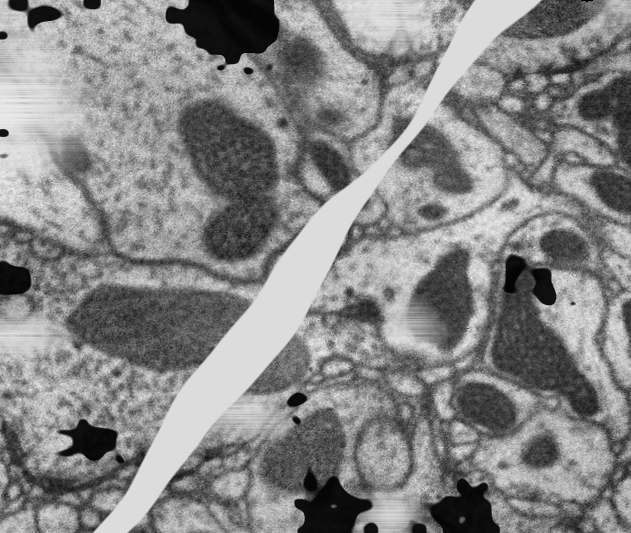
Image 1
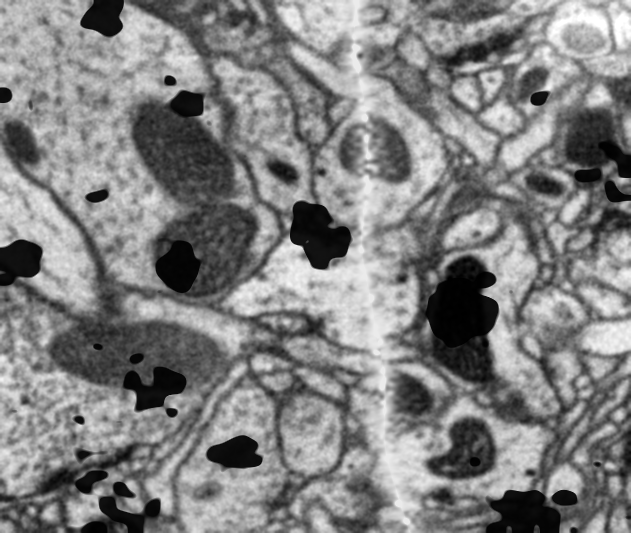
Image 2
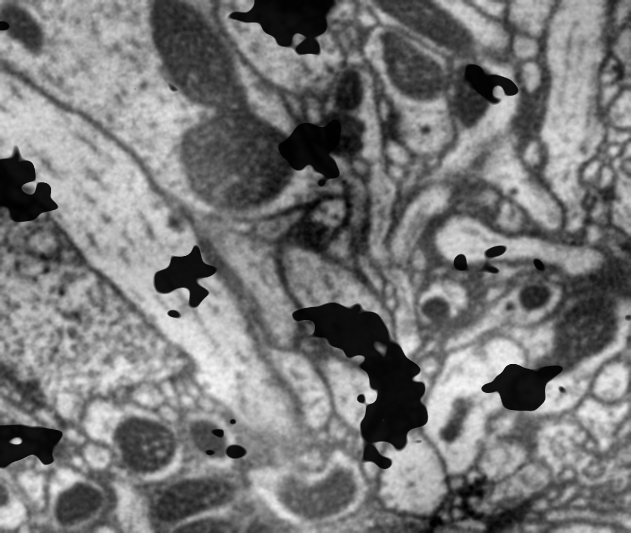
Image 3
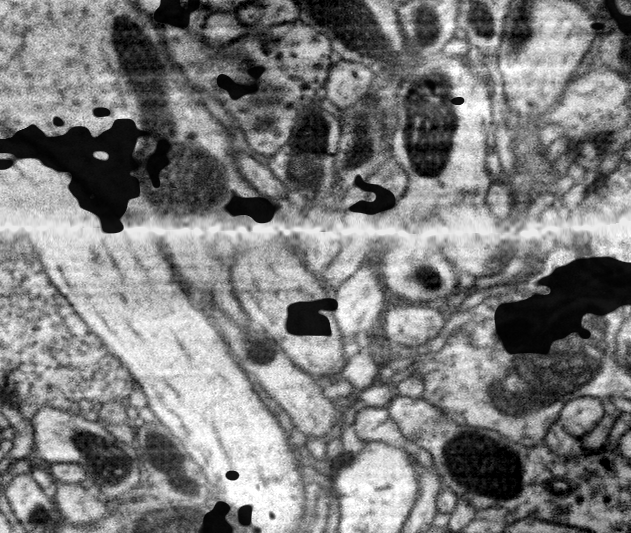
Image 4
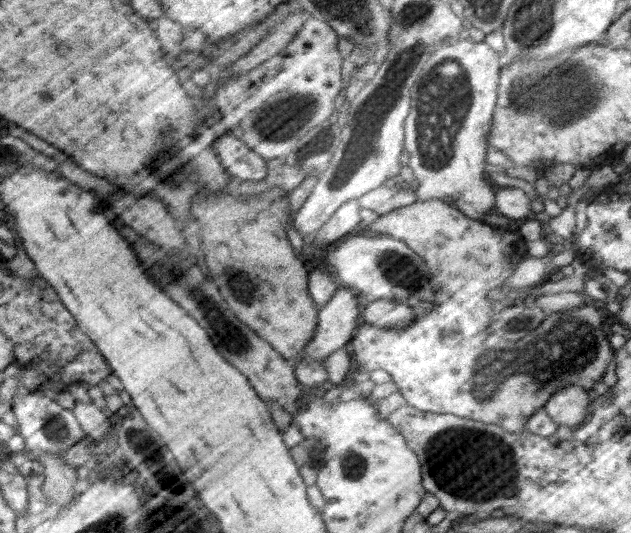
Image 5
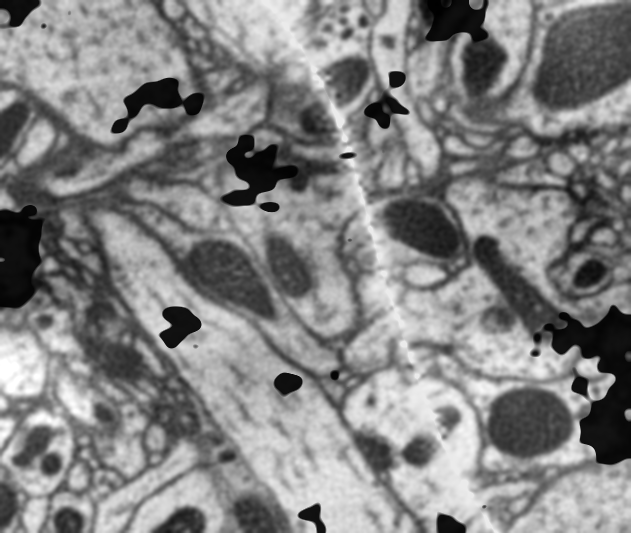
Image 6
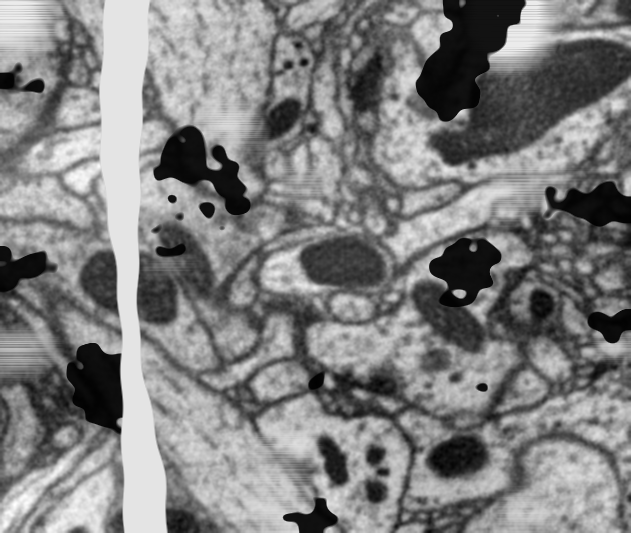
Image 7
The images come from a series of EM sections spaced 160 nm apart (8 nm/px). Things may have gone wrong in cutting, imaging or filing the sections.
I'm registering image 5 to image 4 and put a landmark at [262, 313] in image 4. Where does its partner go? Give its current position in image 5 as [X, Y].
[253, 314]

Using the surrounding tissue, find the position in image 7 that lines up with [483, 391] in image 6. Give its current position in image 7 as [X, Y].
[415, 431]

